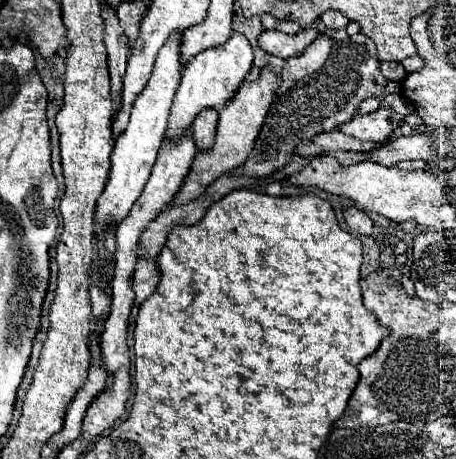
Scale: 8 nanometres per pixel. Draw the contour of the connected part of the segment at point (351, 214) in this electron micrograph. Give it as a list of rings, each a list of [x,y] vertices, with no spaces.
[[[347,208],[345,222],[355,234],[371,234],[373,232],[373,220],[359,208]]]

